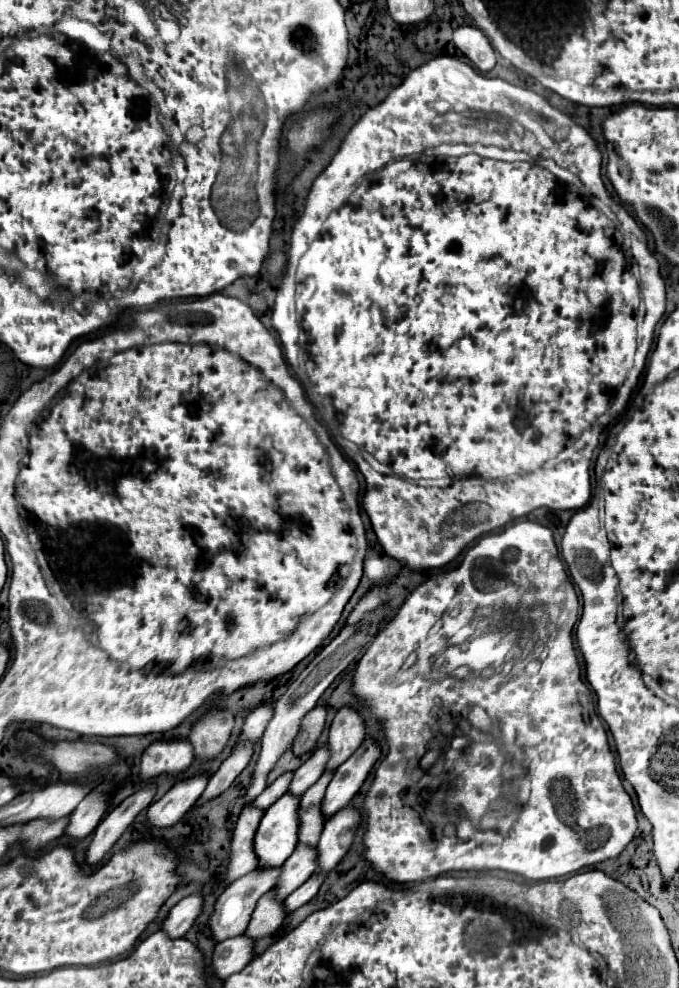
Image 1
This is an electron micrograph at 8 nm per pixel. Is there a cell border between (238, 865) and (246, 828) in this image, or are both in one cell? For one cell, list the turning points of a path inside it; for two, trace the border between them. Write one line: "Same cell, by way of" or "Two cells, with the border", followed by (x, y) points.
Same cell, by way of (237, 847)

